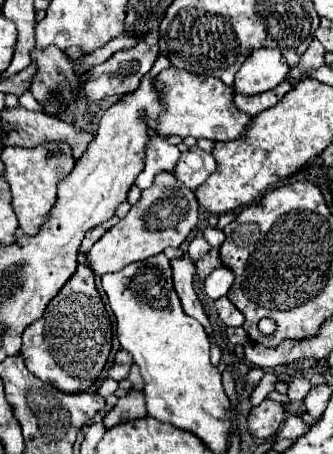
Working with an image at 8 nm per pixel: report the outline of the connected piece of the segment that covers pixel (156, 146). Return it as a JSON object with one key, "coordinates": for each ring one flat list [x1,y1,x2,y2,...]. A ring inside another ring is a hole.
{"coordinates":[[151,136,149,146,147,146,147,158,145,158,145,168,143,172,137,176,135,184,145,190,151,186,153,176,159,172,173,172,175,164,179,160,179,148,167,144,163,138,155,138]]}

